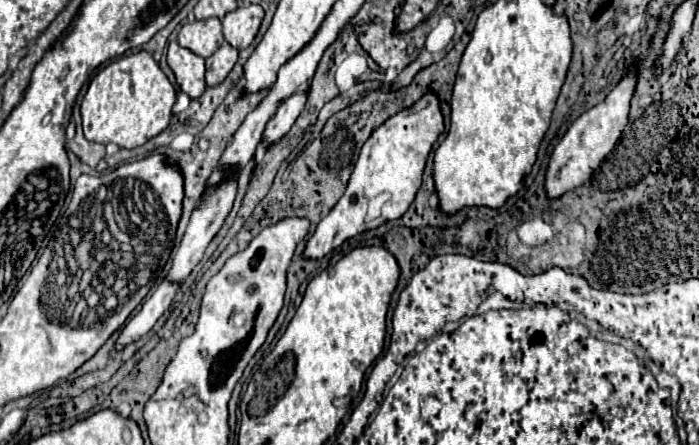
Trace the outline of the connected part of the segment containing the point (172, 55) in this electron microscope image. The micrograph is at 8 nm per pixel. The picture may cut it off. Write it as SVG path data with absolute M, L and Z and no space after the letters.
M170 41L168 65L174 71L176 81L184 93L188 93L192 99L204 93L204 59L200 55L192 53L186 47L180 47L178 41Z

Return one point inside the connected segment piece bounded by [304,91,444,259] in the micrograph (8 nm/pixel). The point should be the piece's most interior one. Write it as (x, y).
(393, 159)

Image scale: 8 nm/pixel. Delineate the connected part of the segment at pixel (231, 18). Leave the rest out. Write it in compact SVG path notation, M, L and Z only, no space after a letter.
M246 5L230 11L222 19L224 39L236 49L246 49L254 41L262 17L264 17L264 9L260 5Z

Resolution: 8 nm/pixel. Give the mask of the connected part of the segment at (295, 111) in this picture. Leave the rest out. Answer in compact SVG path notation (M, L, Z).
M308 91L294 93L294 95L290 95L290 99L286 99L278 107L276 115L270 119L270 123L266 125L266 131L264 131L264 137L268 139L268 143L276 143L290 131L296 117L302 113L302 109L306 105L306 97L308 97Z

